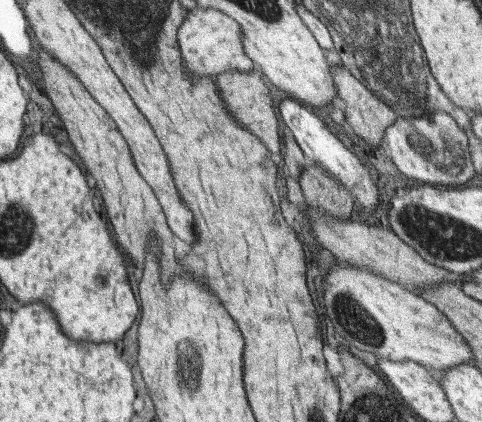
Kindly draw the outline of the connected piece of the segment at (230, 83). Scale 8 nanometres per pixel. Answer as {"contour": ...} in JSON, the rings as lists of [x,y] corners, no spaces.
{"contour":[[[227,71],[216,76],[216,84],[220,90],[219,94],[225,100],[227,110],[230,111],[231,116],[241,124],[247,127],[247,130],[253,132],[257,138],[262,140],[266,147],[272,153],[281,152],[281,137],[279,137],[279,121],[273,109],[272,91],[265,85],[263,81],[263,72],[258,71]]]}

